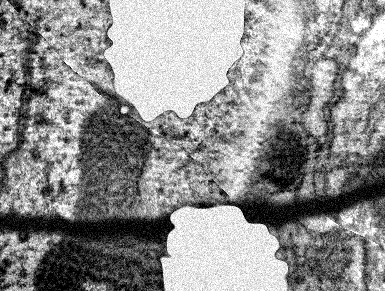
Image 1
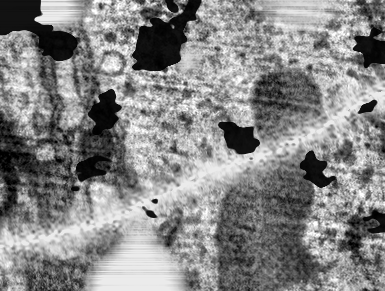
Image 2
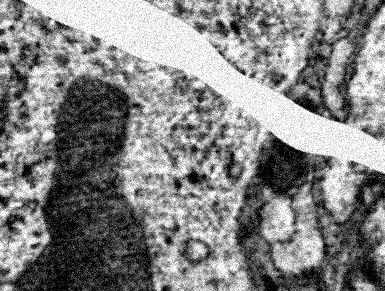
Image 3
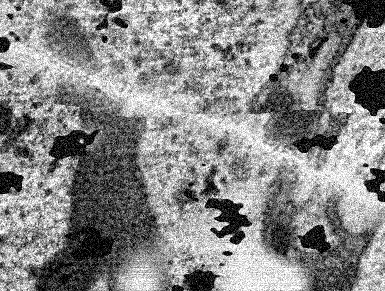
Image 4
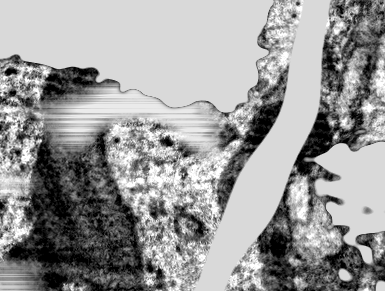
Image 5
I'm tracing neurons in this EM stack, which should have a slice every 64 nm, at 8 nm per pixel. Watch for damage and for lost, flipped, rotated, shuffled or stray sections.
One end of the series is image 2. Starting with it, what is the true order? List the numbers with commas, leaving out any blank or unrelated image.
2, 1, 3, 5, 4

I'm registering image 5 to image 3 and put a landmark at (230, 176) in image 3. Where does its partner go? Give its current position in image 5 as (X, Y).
(222, 141)

